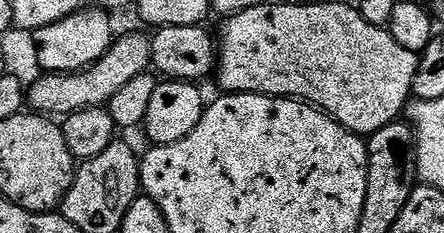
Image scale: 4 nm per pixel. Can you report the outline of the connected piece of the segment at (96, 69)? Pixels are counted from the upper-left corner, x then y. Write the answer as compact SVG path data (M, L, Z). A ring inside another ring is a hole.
M148 33L114 37L109 51L89 69L70 74L42 73L41 79L34 86L28 87L28 105L42 116L64 116L79 112L83 108L105 106L111 100L111 96L115 96L115 92L120 92L127 83L135 80L135 76L146 73L152 60L153 40Z

